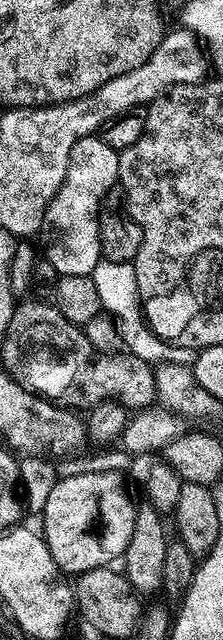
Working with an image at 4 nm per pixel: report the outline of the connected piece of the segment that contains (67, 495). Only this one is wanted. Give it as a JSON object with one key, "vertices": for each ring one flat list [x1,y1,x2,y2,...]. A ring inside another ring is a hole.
{"vertices":[[111,470,60,477,41,511,41,533,57,568,64,575,78,576,93,568,118,563,129,544,129,536,133,536,136,509,137,502,131,499,122,476]]}

